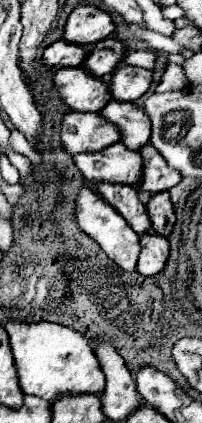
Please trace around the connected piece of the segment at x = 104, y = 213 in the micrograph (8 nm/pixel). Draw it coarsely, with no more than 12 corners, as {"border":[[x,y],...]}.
{"border":[[86,186],[80,230],[126,272],[136,270],[140,236]]}

